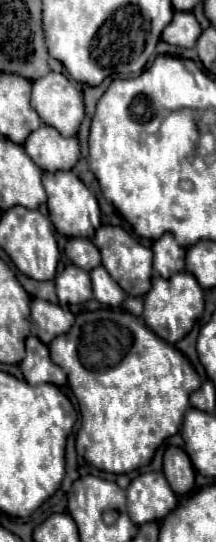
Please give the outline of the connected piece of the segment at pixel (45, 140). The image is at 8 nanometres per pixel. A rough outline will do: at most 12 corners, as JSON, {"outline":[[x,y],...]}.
{"outline":[[41,125],[25,141],[27,155],[43,171],[73,169],[75,137]]}

